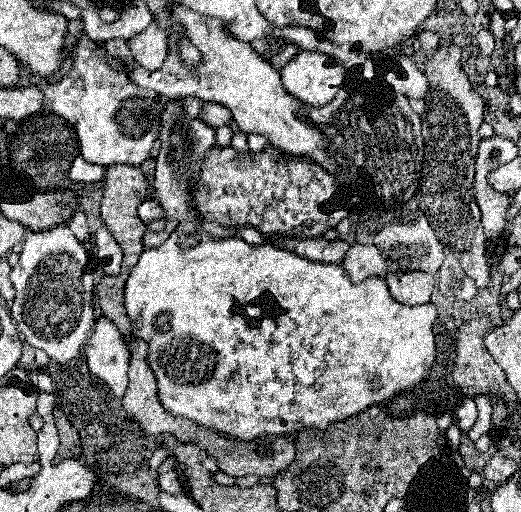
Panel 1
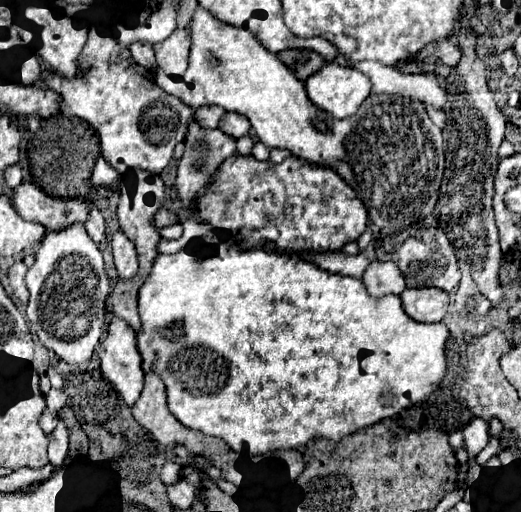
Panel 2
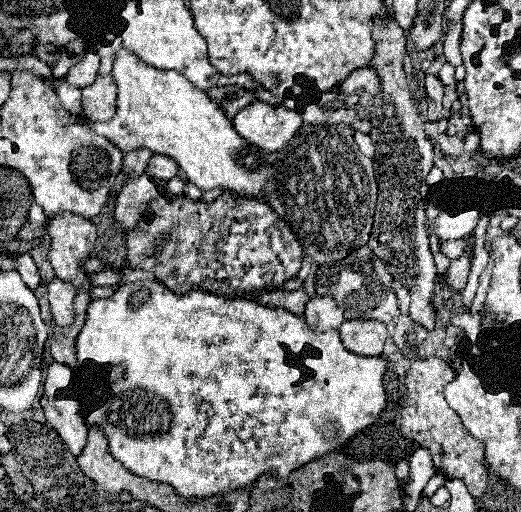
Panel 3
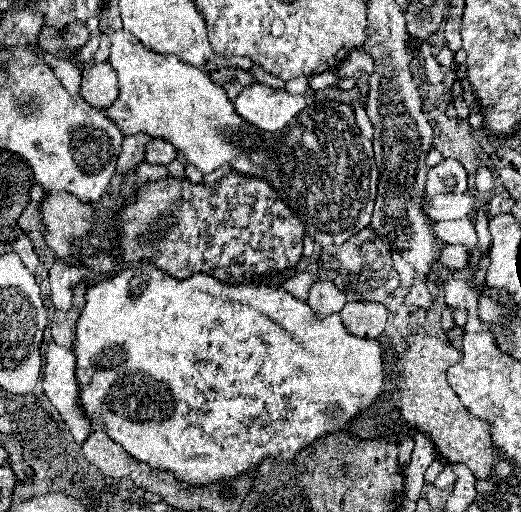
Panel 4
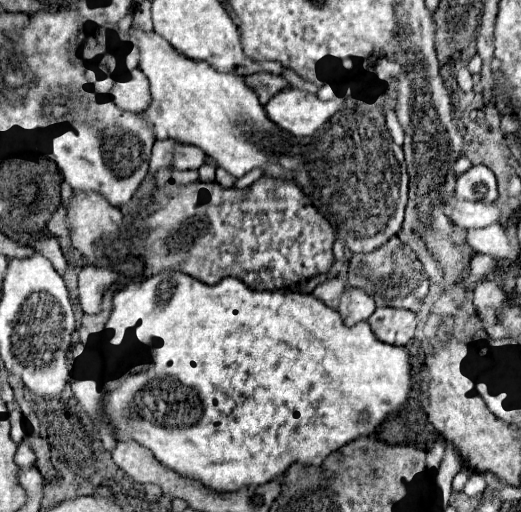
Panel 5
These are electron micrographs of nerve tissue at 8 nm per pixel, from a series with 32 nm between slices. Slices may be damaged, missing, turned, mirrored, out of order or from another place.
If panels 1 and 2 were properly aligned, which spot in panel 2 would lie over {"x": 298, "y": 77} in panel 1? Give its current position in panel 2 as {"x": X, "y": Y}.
{"x": 321, "y": 90}

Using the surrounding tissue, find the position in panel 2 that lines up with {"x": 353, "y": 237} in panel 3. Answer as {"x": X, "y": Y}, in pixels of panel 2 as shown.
{"x": 419, "y": 205}

